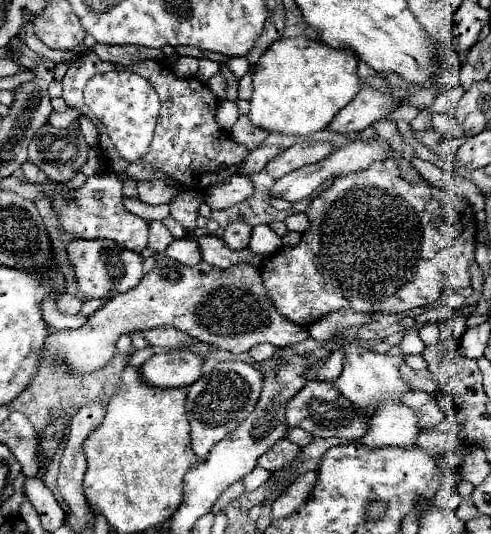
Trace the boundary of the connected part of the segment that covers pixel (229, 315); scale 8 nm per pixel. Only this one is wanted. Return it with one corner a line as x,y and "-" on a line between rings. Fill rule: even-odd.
163,256
135,288
111,298
83,328
51,334
45,344
45,360
53,354
61,354
73,372
99,370
113,358
115,342
121,334
133,334
137,330
157,326
175,326
195,340
215,344
233,354
249,352
253,346
263,342
273,346
291,346
309,338
309,328
291,324
273,306
263,286
261,272
253,266
243,264
221,270
201,262
189,268

